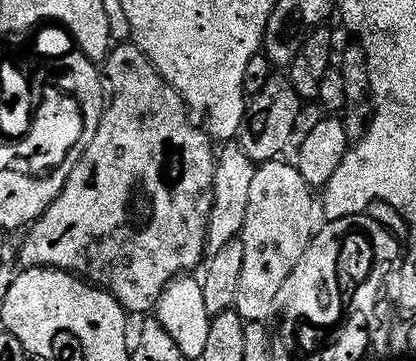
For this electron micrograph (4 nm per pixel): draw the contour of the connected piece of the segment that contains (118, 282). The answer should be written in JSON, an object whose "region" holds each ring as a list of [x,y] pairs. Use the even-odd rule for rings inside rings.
{"region":[[[131,42],[125,44],[117,43],[109,52],[107,60],[103,61],[104,76],[112,83],[112,97],[102,108],[102,115],[99,124],[95,125],[92,141],[88,144],[88,149],[80,156],[80,161],[72,168],[72,173],[68,176],[68,181],[64,184],[64,189],[60,192],[60,197],[45,207],[42,215],[27,229],[28,237],[24,240],[24,245],[20,248],[19,263],[24,268],[62,268],[66,272],[79,274],[87,278],[91,283],[107,290],[107,292],[124,307],[125,312],[135,314],[144,312],[148,314],[156,307],[160,301],[160,295],[164,292],[164,287],[171,280],[176,279],[181,274],[191,273],[192,268],[199,269],[206,256],[208,247],[208,215],[212,212],[212,187],[216,181],[217,153],[212,153],[213,141],[209,133],[192,125],[193,117],[184,103],[183,95],[173,85],[170,85],[161,78],[158,70],[144,56],[143,52]]]}

